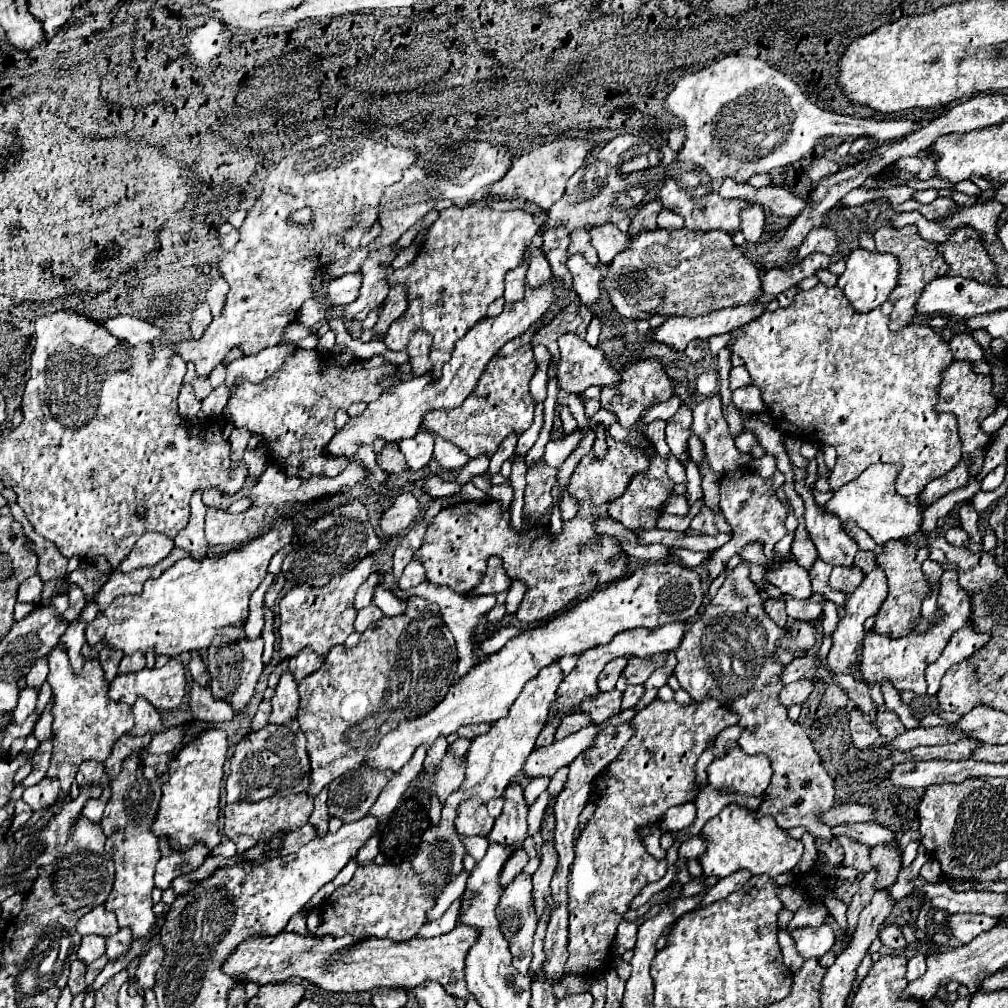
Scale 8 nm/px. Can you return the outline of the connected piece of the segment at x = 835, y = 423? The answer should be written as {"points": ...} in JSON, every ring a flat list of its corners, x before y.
{"points":[[820,282,806,292,798,292,788,308,778,308,774,312,766,310,758,320,748,322,744,326,744,336,734,342,732,352,744,360,752,384,762,392,766,412,780,432,816,446,836,448,836,466,830,472,832,490,854,480,854,476,870,464,886,462,900,466,894,482,896,492,904,498,914,498,930,480,944,476,958,464,960,442,956,420,952,414,934,410,940,372,942,366,952,362,952,352,930,326,908,324,892,332,888,328,888,316,884,316,880,308,858,314,850,302,846,302,842,290]]}

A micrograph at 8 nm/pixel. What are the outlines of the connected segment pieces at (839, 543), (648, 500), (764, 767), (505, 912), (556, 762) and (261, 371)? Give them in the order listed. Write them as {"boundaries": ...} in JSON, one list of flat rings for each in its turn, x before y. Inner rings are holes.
{"boundaries":[[[794,468,794,474,796,474,796,492,804,498,806,504,806,514,804,514,806,530,808,534,814,534,814,546,818,550,818,556,830,566,854,568,858,544,846,532,838,530,838,518,830,518,830,514,826,514,822,506,814,504,812,488,802,482,806,470]],[[654,454,652,462,650,462,650,470,646,474,638,474,634,478,634,482,630,482,626,492,616,502,610,502,608,514,634,532,652,530,652,528,656,528,656,522,664,510,666,500,672,494,672,488,674,488,674,482,666,476,666,460,662,460,658,454]],[[738,742,728,746,728,752,708,766,708,786,736,796,762,798,770,784,770,760,762,754,748,756,740,750]],[[520,874,510,886,504,888,504,894,498,902,498,922,502,934,510,942,512,966,528,976,532,962,532,934,536,928,536,912,532,904,532,878]],[[592,724,566,736,564,740,556,740,550,746,532,750,522,766,524,776,530,780,540,776,554,776,556,770,568,766,580,754,580,750,586,750,586,746,594,742,596,734,598,734,596,724]],[[286,342,270,346,257,354,244,356,240,360,234,360,226,374,226,386,230,394,234,392,234,380,242,377,251,383,260,383,280,370,282,364,288,360,288,356,292,356,296,350,298,346,294,342]]]}

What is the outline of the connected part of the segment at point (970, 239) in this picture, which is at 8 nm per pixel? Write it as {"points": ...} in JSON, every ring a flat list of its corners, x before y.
{"points":[[962,227,948,242,936,246,948,264,948,276,972,278,982,284,996,284,996,264,990,260,981,238,972,227]]}

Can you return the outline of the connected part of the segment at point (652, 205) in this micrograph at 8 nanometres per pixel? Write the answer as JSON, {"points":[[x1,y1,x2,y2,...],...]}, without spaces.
{"points":[[648,202,644,208,638,210,638,214,630,222,630,236,636,236,640,230,656,230,656,216,662,210,660,202]]}

